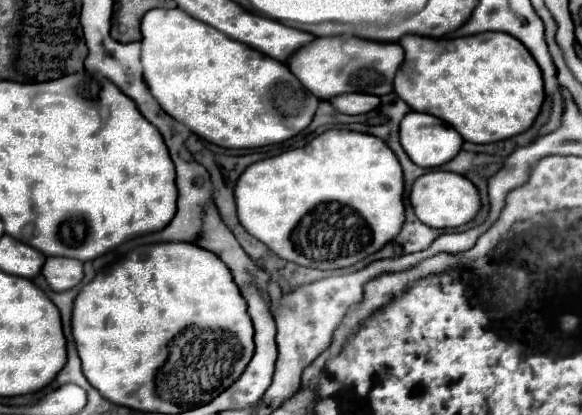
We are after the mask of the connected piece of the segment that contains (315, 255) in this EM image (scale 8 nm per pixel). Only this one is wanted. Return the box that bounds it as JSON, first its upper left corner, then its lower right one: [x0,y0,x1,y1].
[234,130,404,268]

